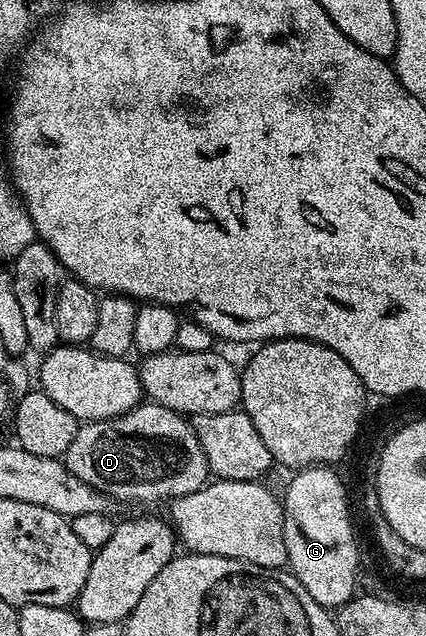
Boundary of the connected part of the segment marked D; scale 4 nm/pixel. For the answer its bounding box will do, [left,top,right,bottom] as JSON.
[62,400,210,502]

